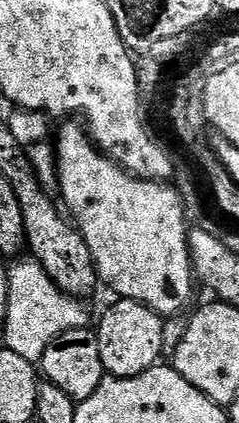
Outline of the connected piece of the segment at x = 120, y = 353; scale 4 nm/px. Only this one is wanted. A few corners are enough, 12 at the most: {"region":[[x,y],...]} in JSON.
{"region":[[119,298],[97,327],[104,373],[136,376],[163,356],[164,317]]}

